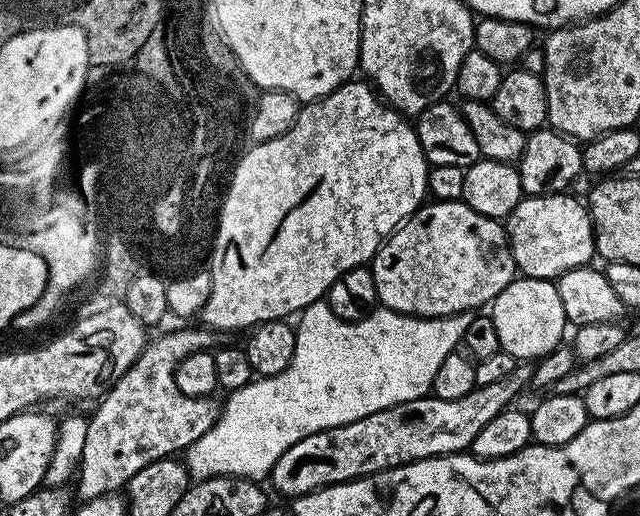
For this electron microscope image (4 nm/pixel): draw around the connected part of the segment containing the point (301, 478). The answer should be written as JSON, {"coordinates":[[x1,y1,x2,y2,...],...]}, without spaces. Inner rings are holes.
{"coordinates":[[519,361,509,377,475,387,465,393,465,397,453,397,453,401,434,397,414,399,384,411,369,413,369,417,361,417,344,427,330,427,313,433,277,457,277,465,273,465,269,483,286,497,308,495,320,491,322,487,348,483,350,479,388,471,391,467,400,467,418,459,466,452,473,437,481,433,481,428,488,421,493,421,497,413,508,410,514,404,511,402,523,390,531,387,534,372,534,362]]}

